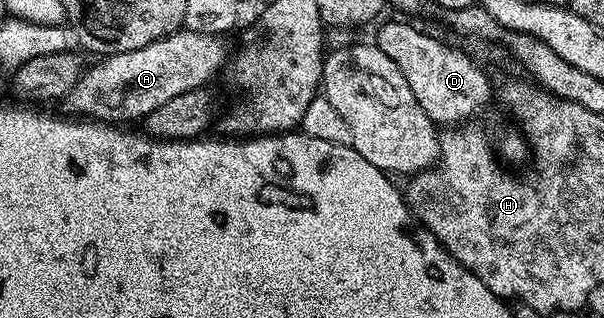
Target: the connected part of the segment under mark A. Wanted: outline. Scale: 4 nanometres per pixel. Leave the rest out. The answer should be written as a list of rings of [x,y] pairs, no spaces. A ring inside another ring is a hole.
[[[184,27],[177,33],[170,33],[164,39],[156,39],[156,43],[148,43],[148,47],[140,47],[136,51],[124,51],[103,56],[94,66],[83,68],[76,87],[64,98],[71,114],[82,119],[93,119],[107,123],[130,123],[126,121],[141,122],[156,107],[164,107],[168,99],[176,99],[184,91],[200,89],[211,84],[210,80],[222,69],[222,64],[227,64],[226,45],[221,36],[200,35],[188,31]]]

